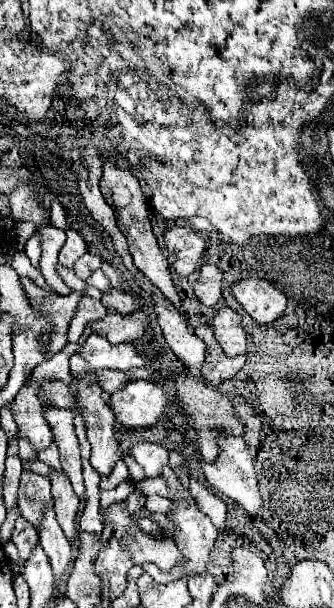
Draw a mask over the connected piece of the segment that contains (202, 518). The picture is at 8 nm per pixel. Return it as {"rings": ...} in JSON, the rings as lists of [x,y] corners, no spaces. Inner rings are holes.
{"rings":[[[168,467],[168,469],[164,469],[162,475],[166,477],[166,481],[168,481],[168,485],[170,485],[170,489],[172,489],[172,503],[176,505],[176,513],[168,515],[168,517],[172,517],[172,521],[176,523],[176,529],[178,529],[178,531],[176,531],[176,537],[174,537],[174,539],[176,539],[178,549],[180,549],[182,555],[186,557],[186,561],[184,561],[180,567],[176,567],[172,573],[164,573],[164,571],[156,569],[156,565],[144,563],[142,569],[144,569],[154,581],[158,581],[158,583],[172,583],[172,581],[176,581],[176,579],[188,579],[188,577],[192,577],[192,575],[204,573],[204,565],[208,563],[210,549],[214,547],[214,541],[216,541],[216,537],[218,537],[216,525],[210,521],[208,515],[204,515],[204,513],[198,509],[198,505],[196,505],[194,497],[190,495],[190,491],[188,491],[174,475],[168,475],[168,473],[174,473],[174,471]]]}

